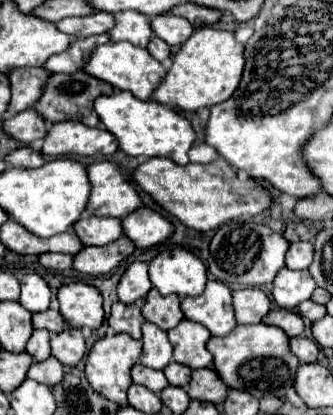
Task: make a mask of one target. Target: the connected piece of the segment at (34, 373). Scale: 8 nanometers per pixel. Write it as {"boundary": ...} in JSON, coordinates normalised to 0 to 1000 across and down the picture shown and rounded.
{"boundary":[[[150,858],[150,863],[138,863],[132,872],[102,872],[96,882],[90,882],[90,892],[84,892],[84,911],[90,916],[108,916],[108,920],[126,920],[126,925],[138,925],[138,930],[162,930],[162,925],[174,925],[180,916],[186,916],[186,877],[162,863],[162,858]]]}

